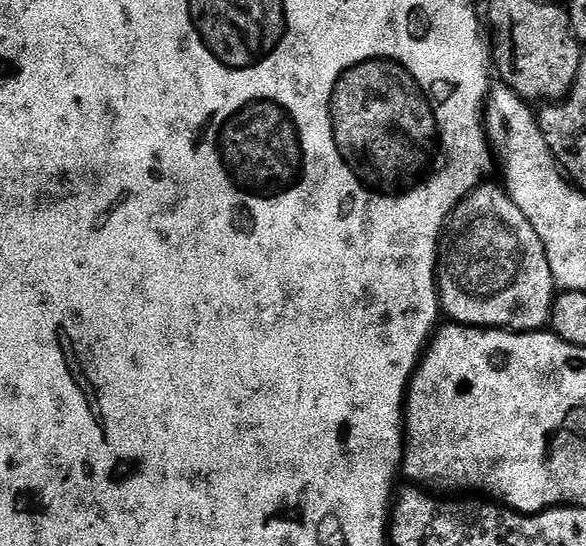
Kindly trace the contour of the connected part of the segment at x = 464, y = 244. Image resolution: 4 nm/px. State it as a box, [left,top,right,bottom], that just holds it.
[436,183,558,333]

